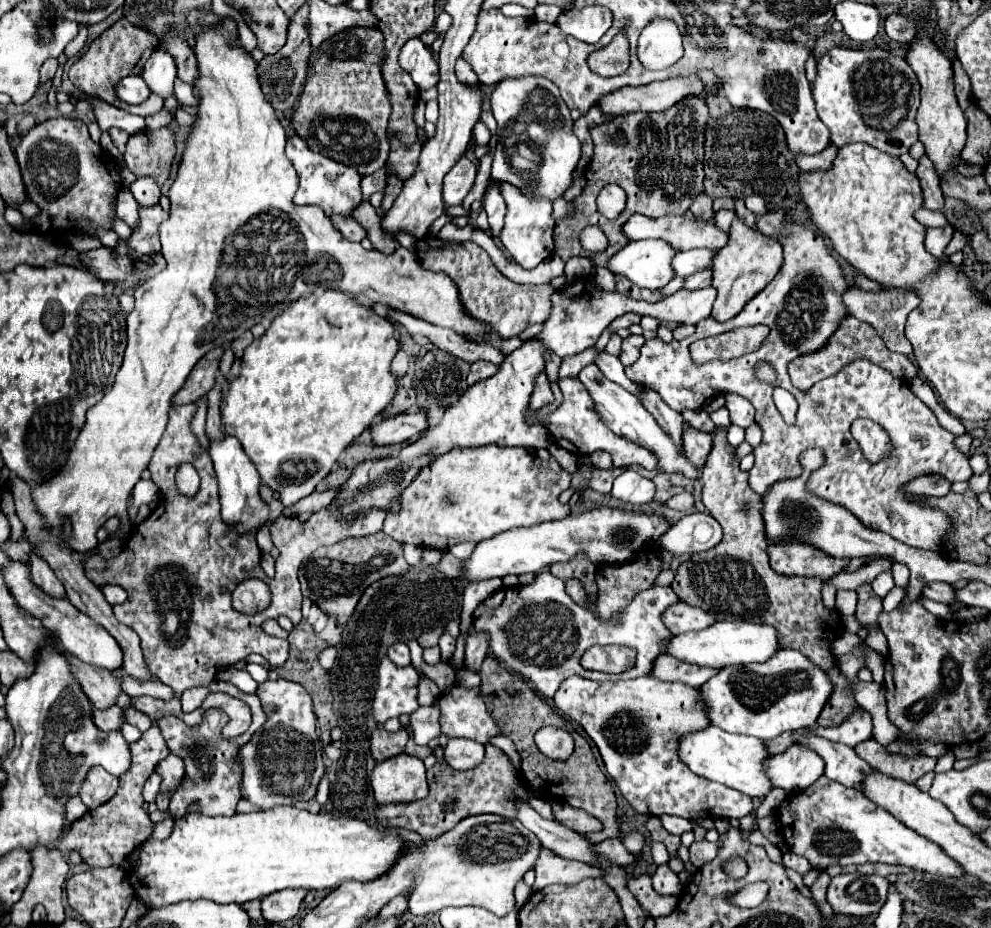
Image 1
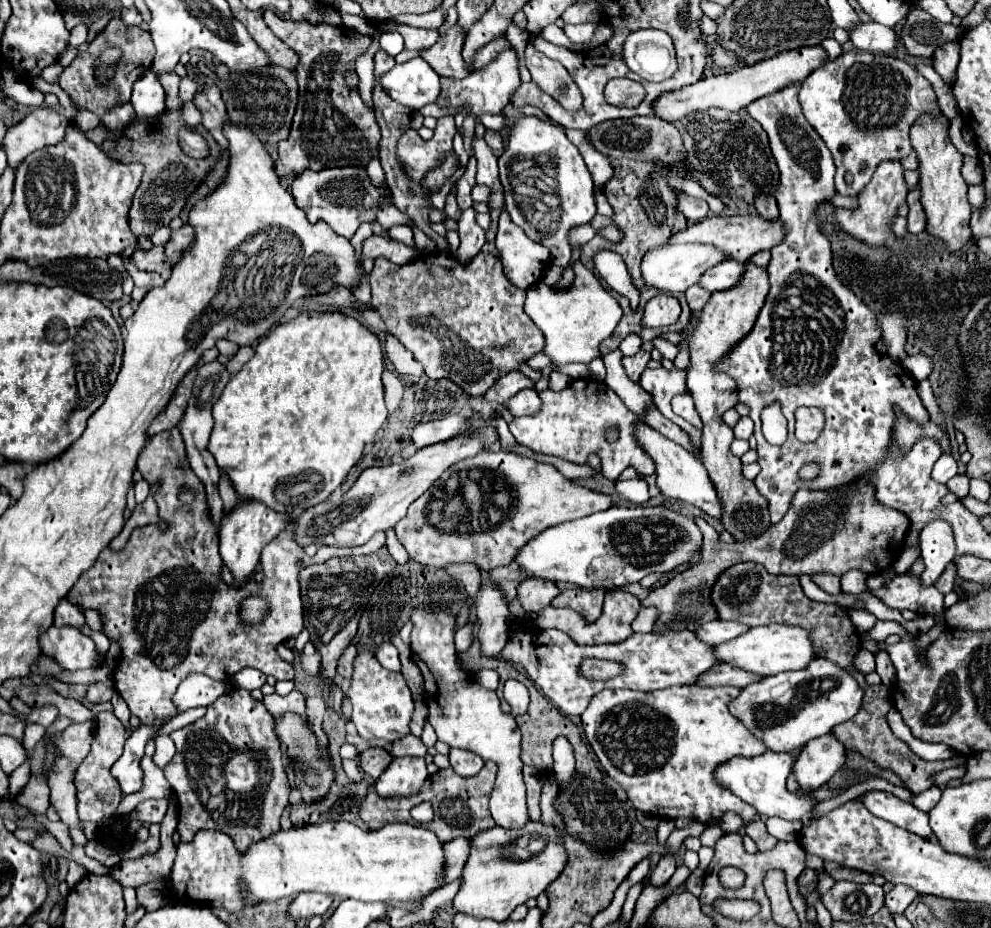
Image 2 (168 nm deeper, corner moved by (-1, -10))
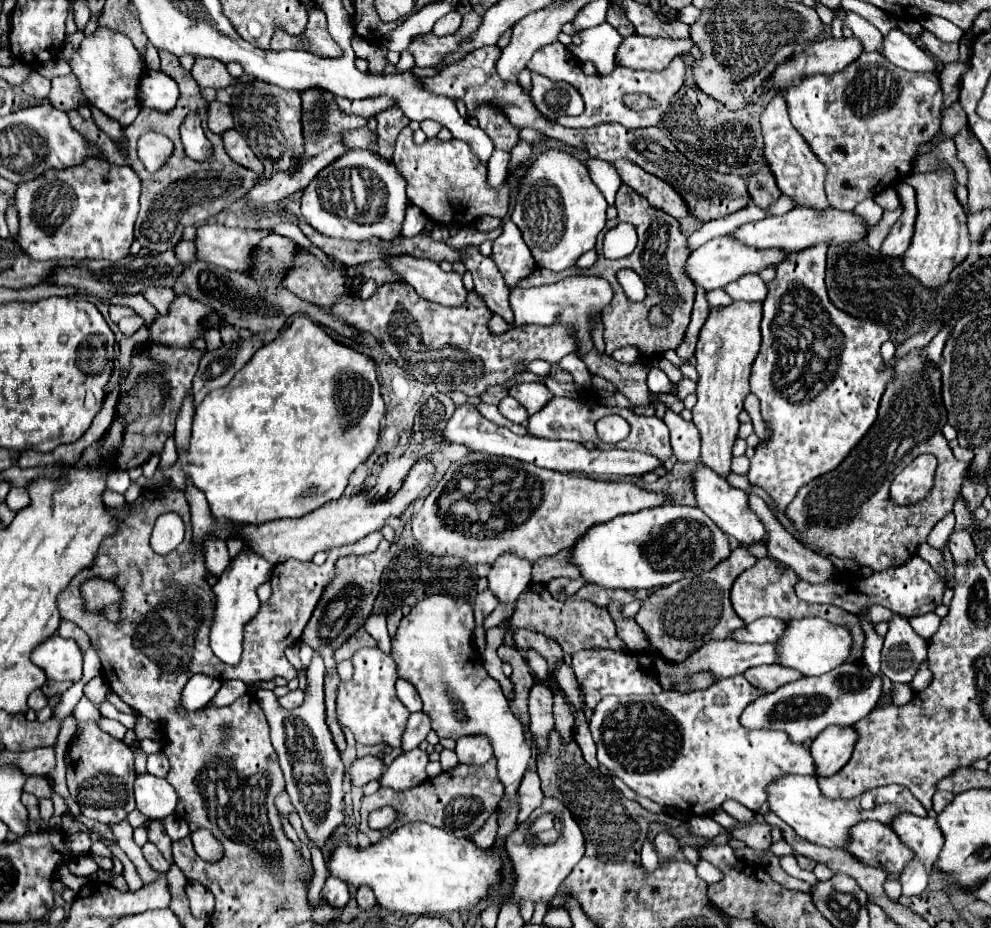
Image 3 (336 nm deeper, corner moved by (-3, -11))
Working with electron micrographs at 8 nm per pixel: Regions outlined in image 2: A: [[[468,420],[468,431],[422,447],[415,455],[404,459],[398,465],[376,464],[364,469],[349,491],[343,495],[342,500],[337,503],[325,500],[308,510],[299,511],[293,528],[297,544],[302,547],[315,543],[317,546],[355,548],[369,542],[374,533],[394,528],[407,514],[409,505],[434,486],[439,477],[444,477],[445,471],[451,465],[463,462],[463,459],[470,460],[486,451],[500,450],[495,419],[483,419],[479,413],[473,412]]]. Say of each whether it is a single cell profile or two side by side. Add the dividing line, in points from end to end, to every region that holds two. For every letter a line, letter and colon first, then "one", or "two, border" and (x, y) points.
A: one

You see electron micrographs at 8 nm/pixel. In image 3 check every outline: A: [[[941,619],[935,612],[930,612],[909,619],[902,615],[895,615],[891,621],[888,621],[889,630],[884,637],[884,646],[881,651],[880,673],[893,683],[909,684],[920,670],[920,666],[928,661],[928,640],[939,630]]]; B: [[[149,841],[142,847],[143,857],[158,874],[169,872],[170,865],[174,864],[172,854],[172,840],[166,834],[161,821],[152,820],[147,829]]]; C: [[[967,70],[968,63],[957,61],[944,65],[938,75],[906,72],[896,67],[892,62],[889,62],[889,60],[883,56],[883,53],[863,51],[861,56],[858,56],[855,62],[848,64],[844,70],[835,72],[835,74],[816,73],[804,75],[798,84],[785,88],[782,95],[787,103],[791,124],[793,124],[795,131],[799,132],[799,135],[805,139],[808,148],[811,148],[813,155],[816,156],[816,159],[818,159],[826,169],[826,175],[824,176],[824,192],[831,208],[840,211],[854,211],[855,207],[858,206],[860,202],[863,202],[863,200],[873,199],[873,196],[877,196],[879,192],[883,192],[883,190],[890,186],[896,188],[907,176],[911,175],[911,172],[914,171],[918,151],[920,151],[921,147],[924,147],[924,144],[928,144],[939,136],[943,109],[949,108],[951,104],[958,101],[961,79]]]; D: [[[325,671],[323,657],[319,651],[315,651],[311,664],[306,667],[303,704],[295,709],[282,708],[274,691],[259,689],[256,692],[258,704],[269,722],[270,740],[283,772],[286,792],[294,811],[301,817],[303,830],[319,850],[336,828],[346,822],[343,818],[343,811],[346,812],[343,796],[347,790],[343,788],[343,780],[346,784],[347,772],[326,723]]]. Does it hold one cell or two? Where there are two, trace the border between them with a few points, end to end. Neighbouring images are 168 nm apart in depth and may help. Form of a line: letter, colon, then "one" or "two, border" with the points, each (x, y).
A: two, border (908, 619), (910, 625), (927, 640)
B: two, border (148, 842), (159, 852), (170, 864)
C: two, border (938, 75), (937, 79), (942, 93), (942, 109)
D: one

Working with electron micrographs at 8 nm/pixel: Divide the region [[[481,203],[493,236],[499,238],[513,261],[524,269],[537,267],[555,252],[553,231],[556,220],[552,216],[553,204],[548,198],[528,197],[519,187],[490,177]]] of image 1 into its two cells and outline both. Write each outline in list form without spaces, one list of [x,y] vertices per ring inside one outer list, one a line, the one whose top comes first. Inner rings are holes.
[[[491,177],[489,178],[485,195],[483,195],[481,203],[488,215],[487,218],[493,236],[499,238],[507,210],[505,200],[501,194],[501,182],[499,182],[499,180]]]
[[[501,182],[501,194],[507,206],[499,240],[513,261],[524,269],[533,269],[555,252],[553,231],[556,220],[552,216],[552,202],[548,198],[528,197],[511,183]]]

